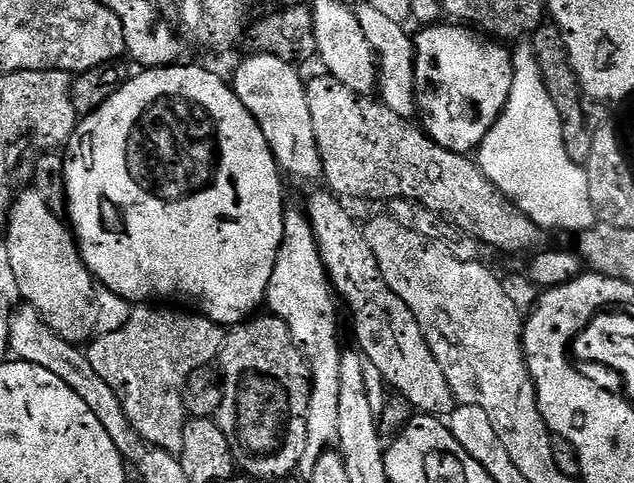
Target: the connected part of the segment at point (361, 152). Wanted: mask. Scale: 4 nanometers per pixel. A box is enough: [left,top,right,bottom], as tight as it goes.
[306,72,545,251]

